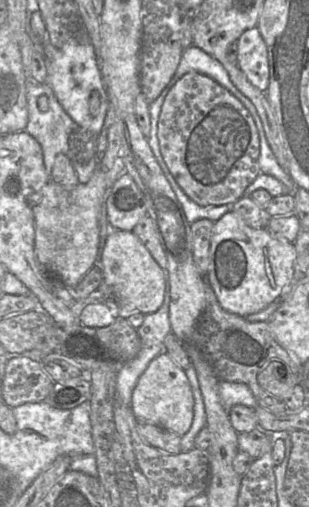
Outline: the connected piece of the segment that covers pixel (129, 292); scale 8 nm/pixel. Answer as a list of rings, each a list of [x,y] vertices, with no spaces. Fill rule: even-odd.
[[[111,230],[101,248],[98,264],[103,281],[122,313],[140,312],[146,315],[161,307],[165,293],[165,271],[132,231]]]

